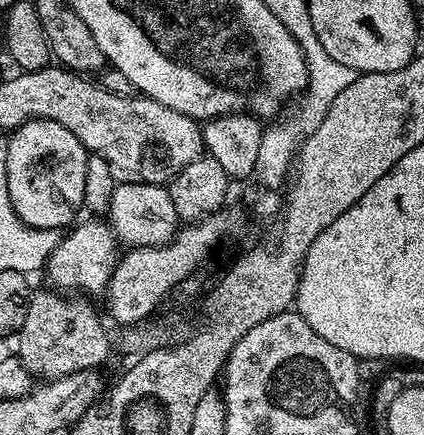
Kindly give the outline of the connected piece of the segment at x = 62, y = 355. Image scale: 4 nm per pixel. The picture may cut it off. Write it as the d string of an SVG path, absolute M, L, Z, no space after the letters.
M54 289L45 290L35 290L31 294L28 317L24 317L24 325L18 330L16 336L16 342L18 342L16 358L24 365L24 369L28 369L31 377L38 381L62 379L65 375L71 375L77 371L101 368L101 363L110 355L110 335L106 332L101 317L94 312L94 307L90 304L93 302L86 297L67 297Z

